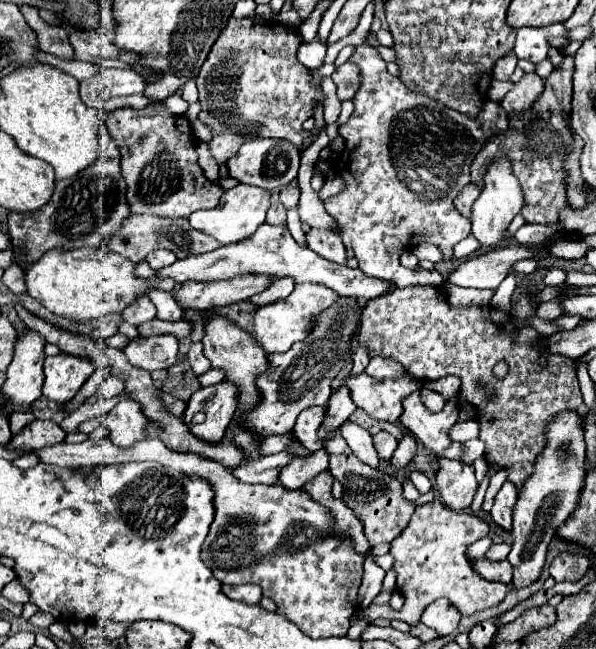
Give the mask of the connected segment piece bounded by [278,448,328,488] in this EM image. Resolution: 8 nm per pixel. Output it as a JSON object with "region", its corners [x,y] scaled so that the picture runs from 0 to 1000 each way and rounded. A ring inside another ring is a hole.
{"region":[[[540,690],[520,703],[497,703],[470,724],[466,737],[477,752],[507,752],[517,740],[523,740],[523,733],[534,733],[544,724],[550,724],[550,696]]]}

